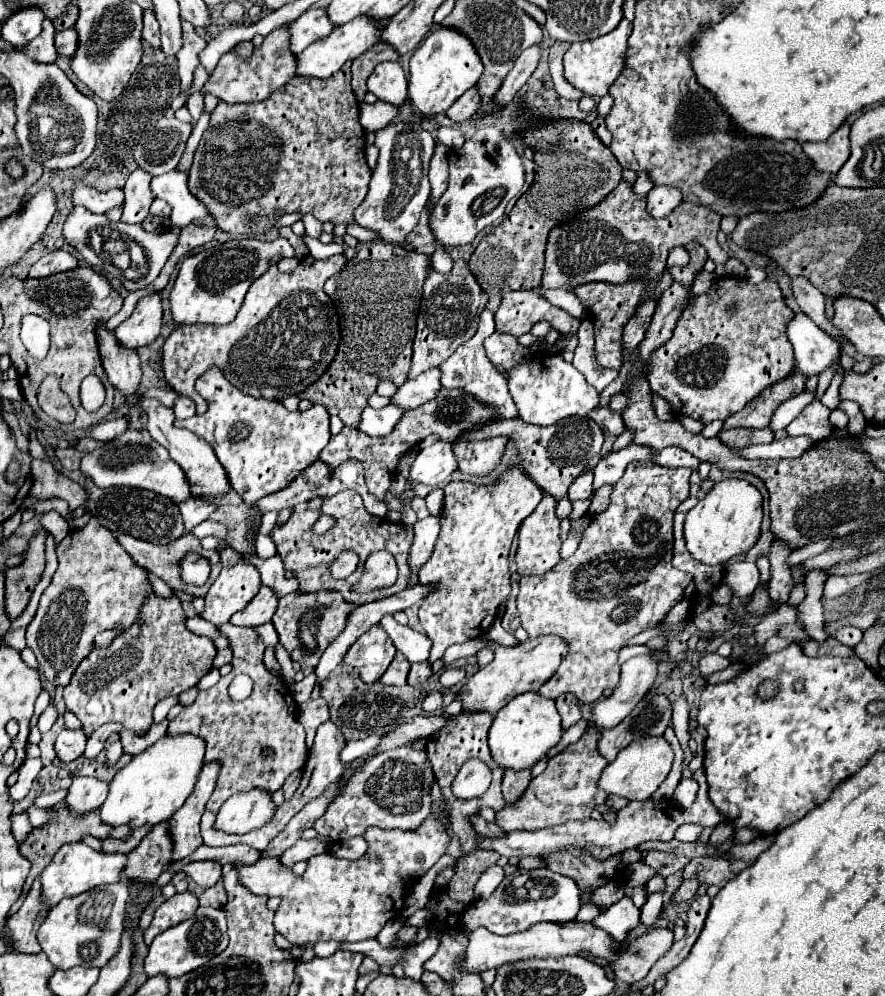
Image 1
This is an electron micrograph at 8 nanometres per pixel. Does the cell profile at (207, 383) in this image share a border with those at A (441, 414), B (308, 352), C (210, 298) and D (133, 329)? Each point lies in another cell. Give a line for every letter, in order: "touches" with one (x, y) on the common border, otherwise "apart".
A: touches (324, 447)
B: touches (226, 378)
C: apart
D: apart

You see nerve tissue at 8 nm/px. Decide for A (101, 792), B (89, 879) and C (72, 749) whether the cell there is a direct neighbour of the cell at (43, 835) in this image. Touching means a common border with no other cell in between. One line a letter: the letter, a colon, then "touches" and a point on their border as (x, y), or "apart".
A: touches (81, 814)
B: touches (55, 854)
C: apart

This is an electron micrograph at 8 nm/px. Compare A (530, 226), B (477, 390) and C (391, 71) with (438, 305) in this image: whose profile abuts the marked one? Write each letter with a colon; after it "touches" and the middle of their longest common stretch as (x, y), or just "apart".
A: touches (476, 279)
B: touches (466, 339)
C: apart

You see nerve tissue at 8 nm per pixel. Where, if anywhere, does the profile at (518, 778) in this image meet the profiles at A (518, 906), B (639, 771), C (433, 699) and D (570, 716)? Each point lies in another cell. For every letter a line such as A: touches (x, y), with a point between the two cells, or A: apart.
A: apart
B: apart
C: apart
D: apart

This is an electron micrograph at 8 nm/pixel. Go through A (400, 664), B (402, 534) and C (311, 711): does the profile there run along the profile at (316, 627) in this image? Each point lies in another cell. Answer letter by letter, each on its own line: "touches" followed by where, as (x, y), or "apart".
A: apart
B: touches (329, 590)
C: apart

